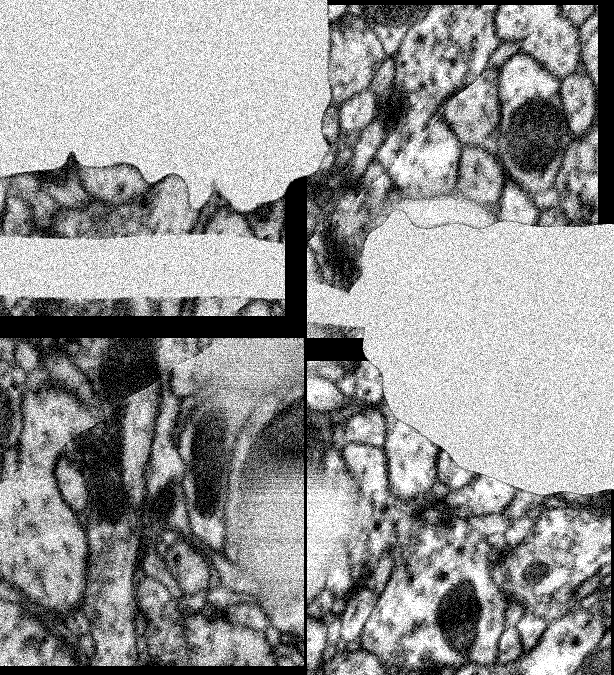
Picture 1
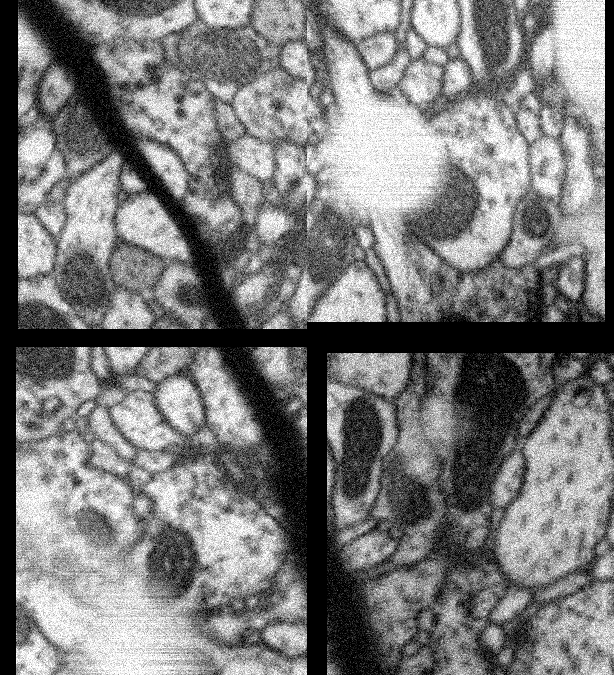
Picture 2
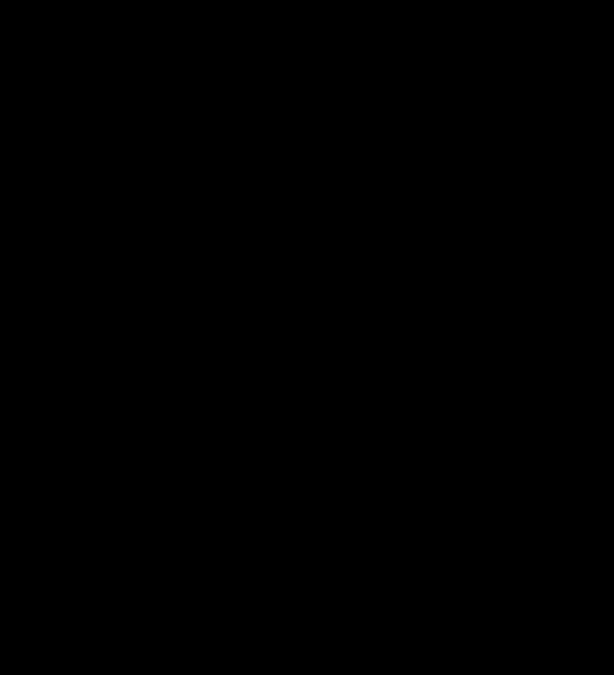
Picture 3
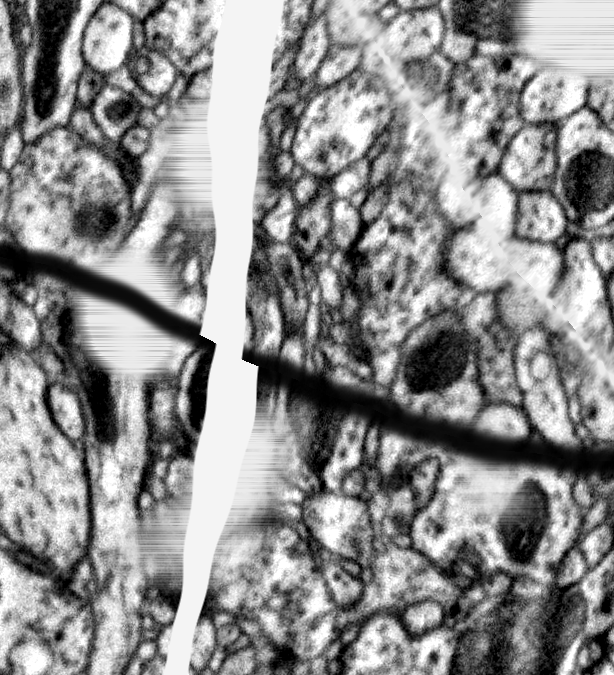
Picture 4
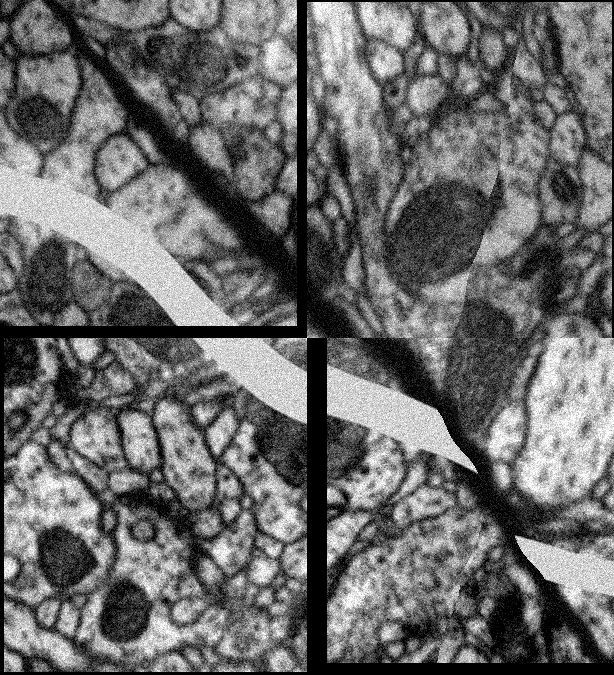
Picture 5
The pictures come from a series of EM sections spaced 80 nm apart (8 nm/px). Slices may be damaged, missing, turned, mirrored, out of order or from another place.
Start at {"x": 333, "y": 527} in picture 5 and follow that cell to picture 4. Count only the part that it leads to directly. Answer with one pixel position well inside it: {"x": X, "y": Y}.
{"x": 341, "y": 524}

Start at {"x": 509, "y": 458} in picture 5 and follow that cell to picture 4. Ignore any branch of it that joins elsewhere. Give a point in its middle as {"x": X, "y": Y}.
{"x": 65, "y": 410}

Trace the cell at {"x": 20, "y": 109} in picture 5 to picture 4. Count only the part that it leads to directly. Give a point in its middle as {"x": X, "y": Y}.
{"x": 588, "y": 182}

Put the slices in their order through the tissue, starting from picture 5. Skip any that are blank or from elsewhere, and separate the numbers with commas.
5, 2, 1, 4

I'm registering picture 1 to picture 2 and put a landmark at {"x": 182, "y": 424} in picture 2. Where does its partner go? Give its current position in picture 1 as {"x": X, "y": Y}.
{"x": 457, "y": 488}

